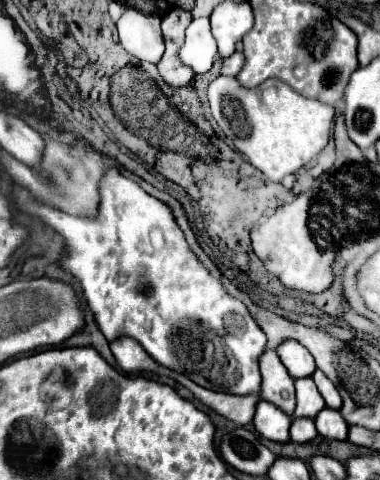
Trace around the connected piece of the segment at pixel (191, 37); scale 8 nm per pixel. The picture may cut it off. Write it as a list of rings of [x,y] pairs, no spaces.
[[[198,17],[186,29],[186,41],[180,49],[180,59],[184,65],[190,65],[194,73],[210,71],[216,57],[216,43],[210,31],[210,19]]]

